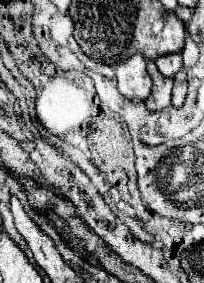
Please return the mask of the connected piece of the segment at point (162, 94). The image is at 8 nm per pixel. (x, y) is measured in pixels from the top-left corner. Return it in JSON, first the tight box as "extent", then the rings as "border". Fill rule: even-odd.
{"extent":[146,60,172,110],"border":[[[148,60],[148,74],[152,78],[152,94],[150,98],[146,98],[146,106],[148,110],[162,110],[166,106],[170,106],[170,96],[172,96],[172,78],[164,78],[156,64],[152,60]]]}

